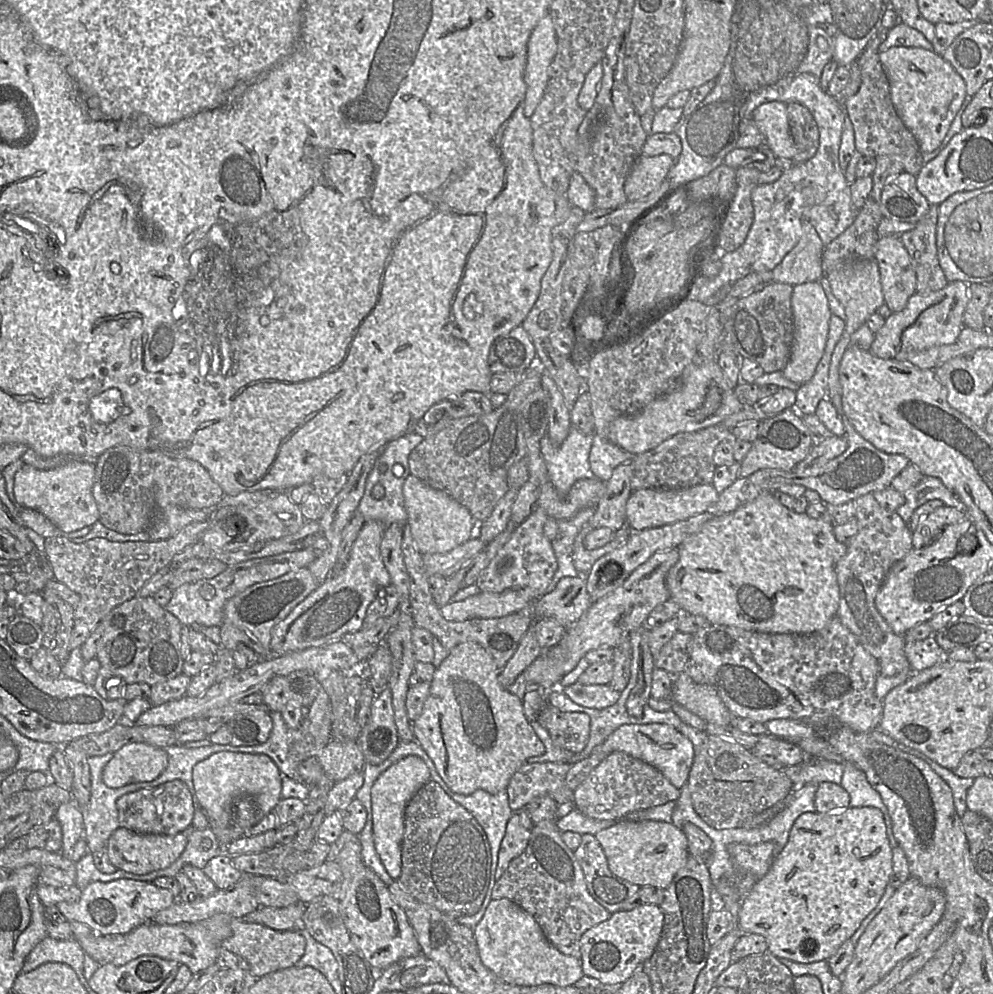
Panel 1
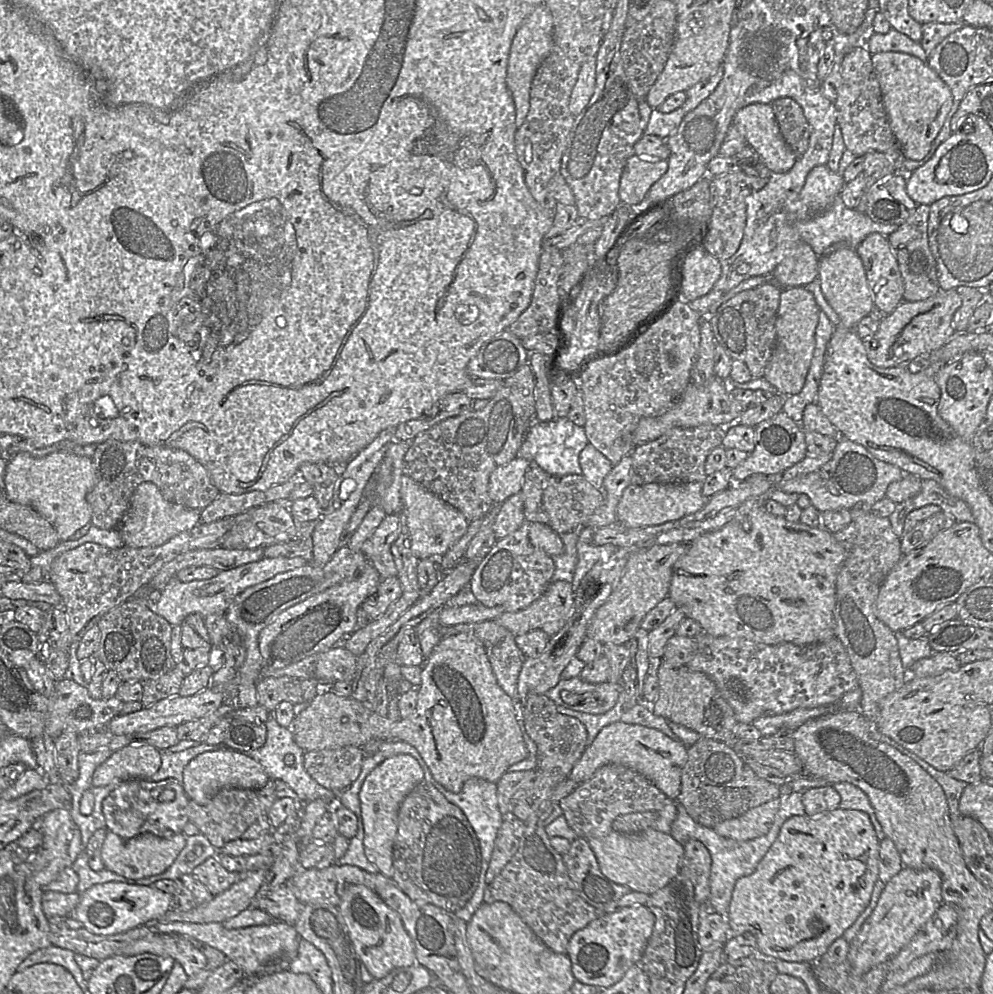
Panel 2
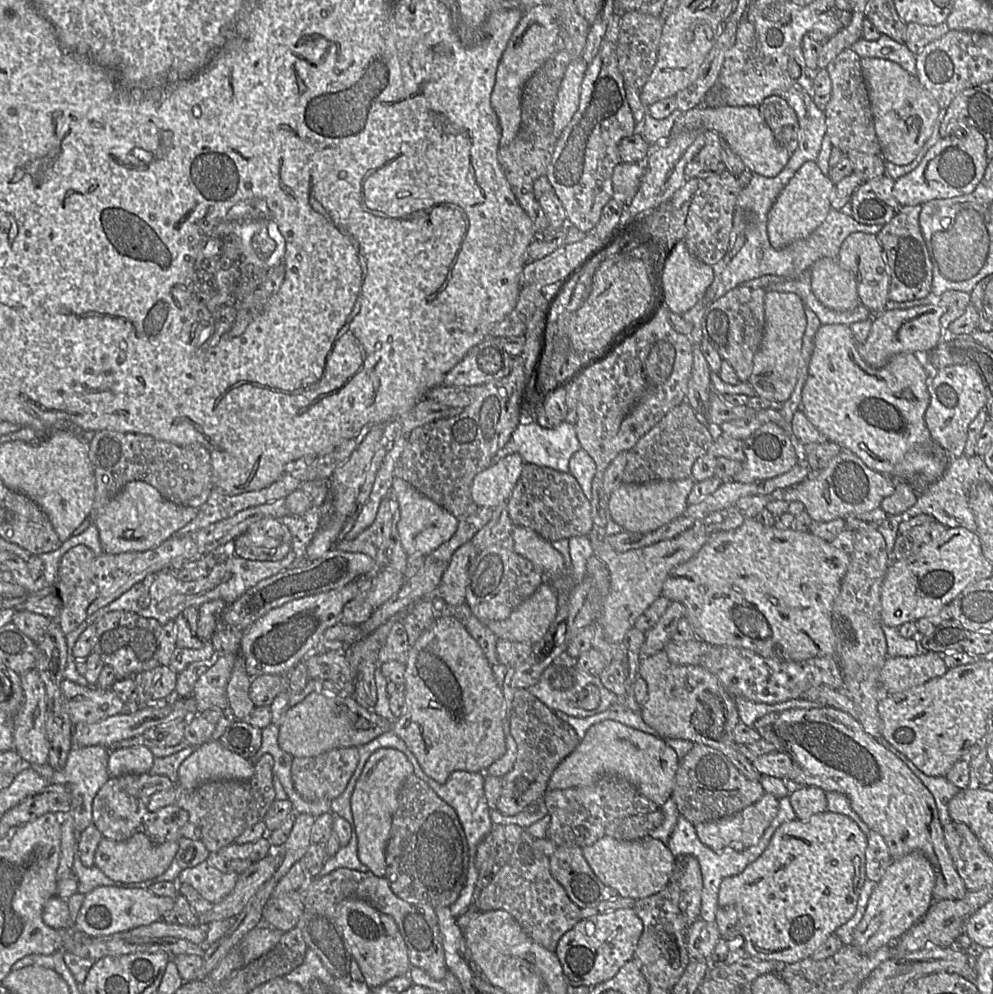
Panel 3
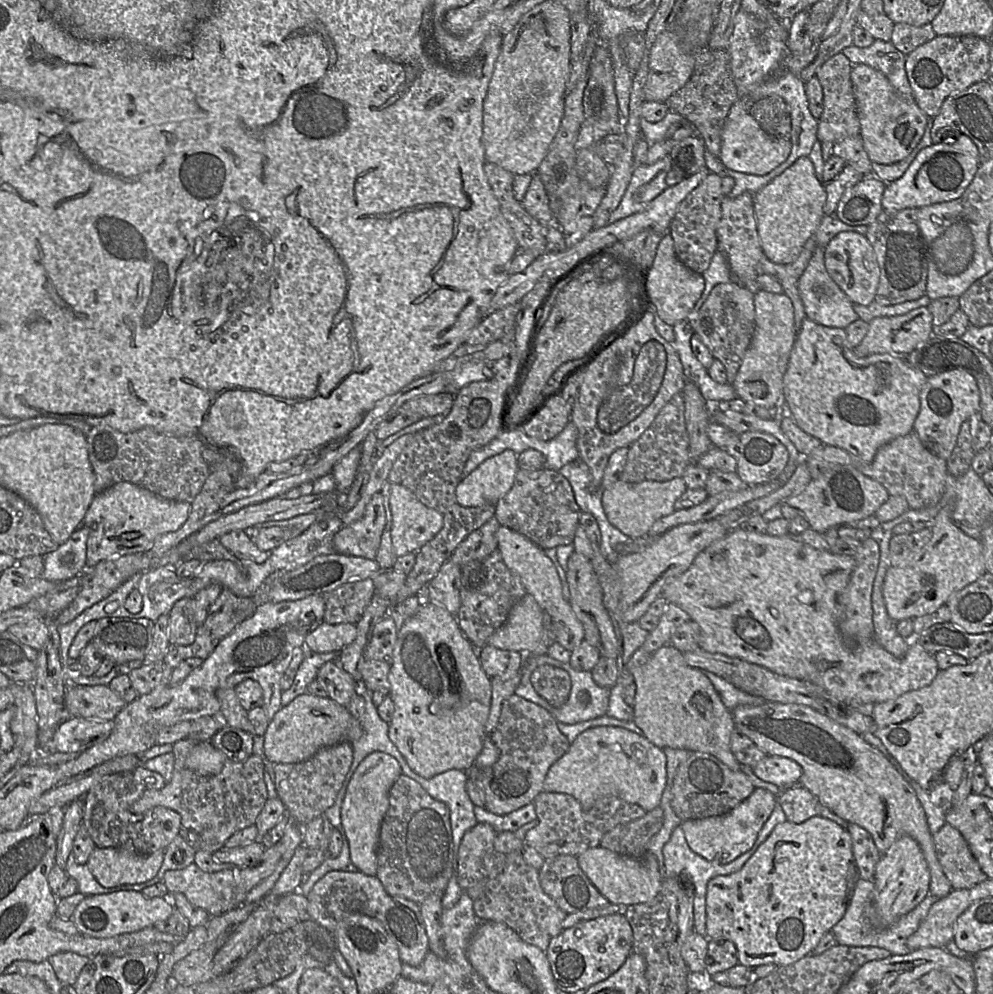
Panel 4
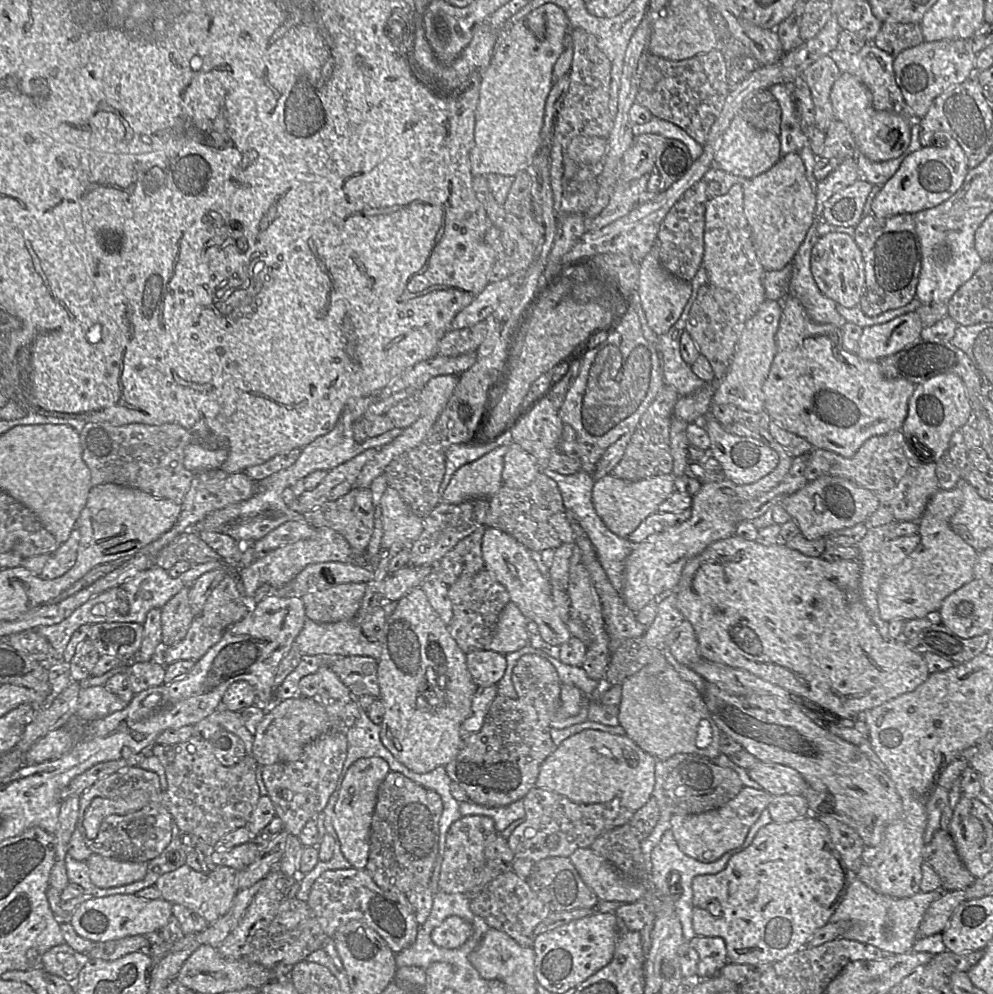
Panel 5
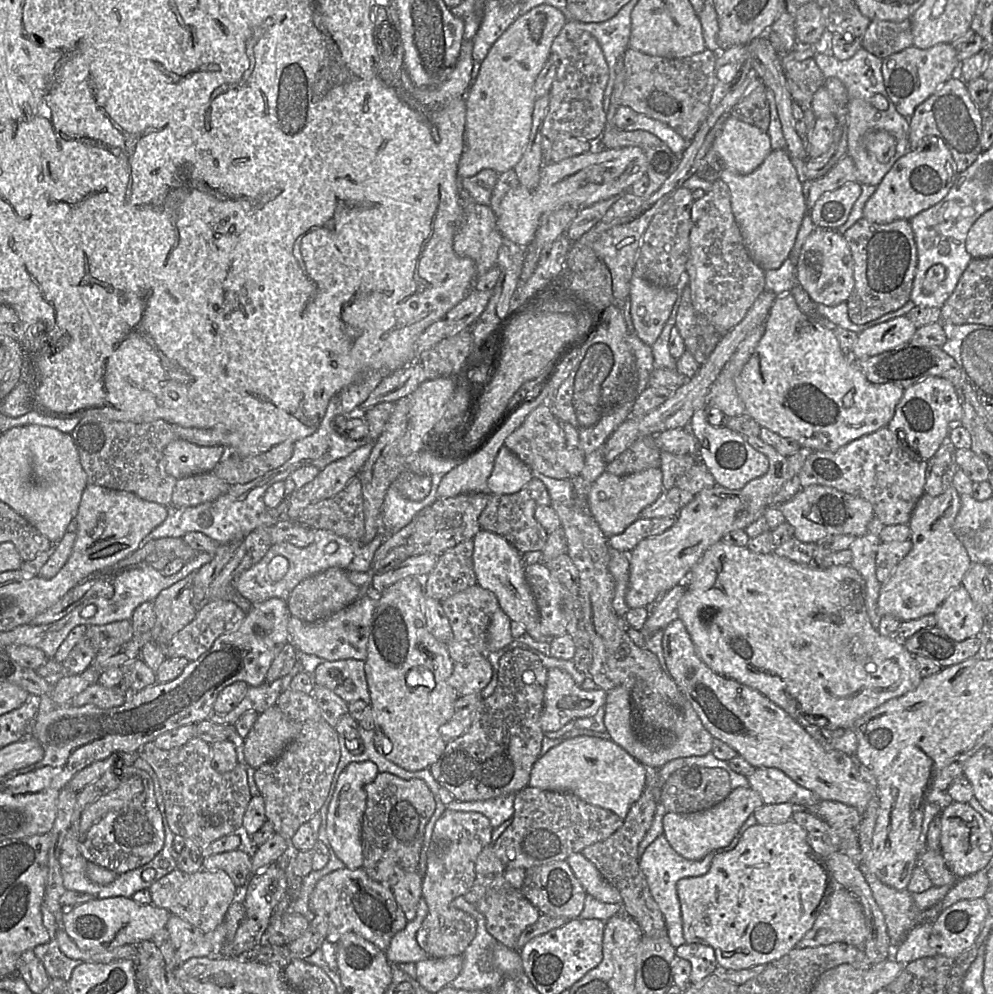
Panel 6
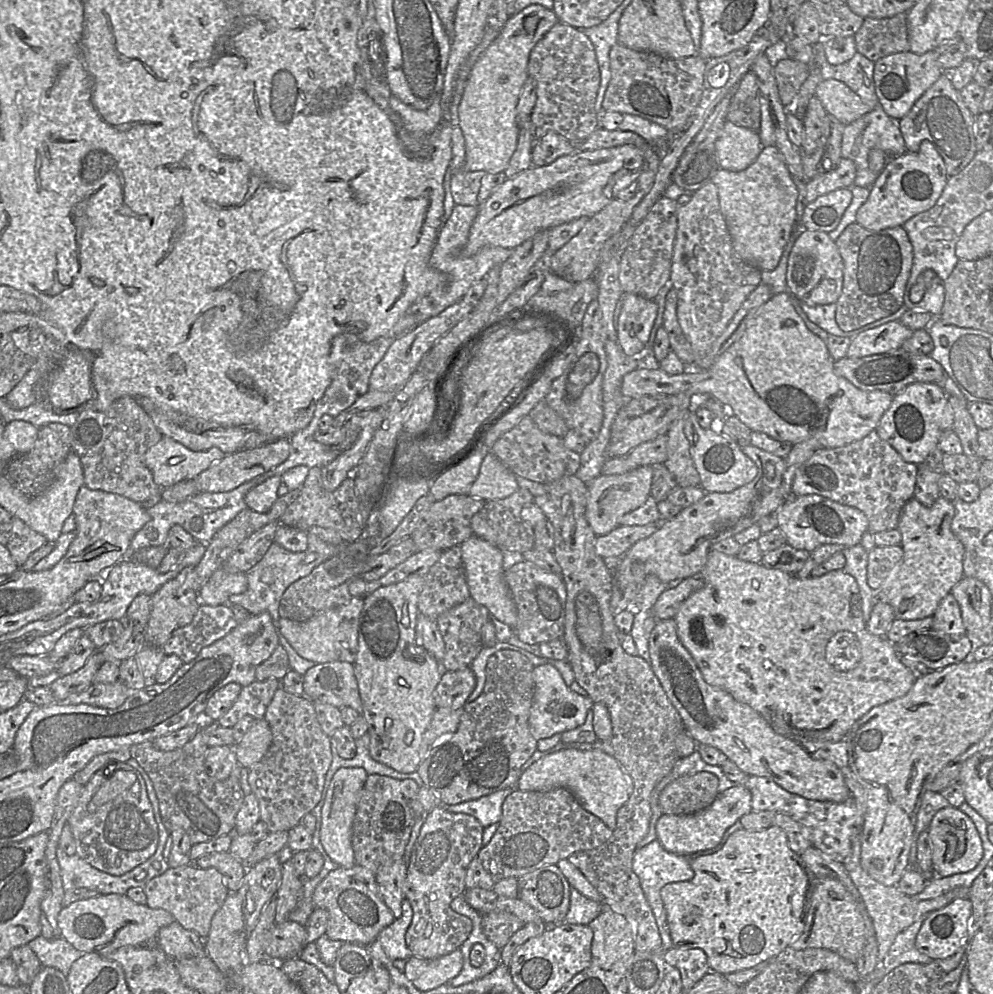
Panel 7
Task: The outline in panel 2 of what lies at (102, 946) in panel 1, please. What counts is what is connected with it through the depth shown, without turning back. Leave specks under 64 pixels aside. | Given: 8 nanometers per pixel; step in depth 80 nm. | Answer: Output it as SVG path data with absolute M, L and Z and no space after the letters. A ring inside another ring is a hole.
M159 934L137 940L125 947L119 955L135 956L151 953L171 957L182 965L189 978L192 978L207 965L206 956L189 939L180 935Z

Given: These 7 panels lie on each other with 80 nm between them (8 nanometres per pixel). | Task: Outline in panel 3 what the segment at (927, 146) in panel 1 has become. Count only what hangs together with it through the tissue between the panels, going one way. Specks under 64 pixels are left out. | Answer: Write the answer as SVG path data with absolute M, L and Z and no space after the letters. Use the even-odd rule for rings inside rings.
M862 58L862 75L868 91L880 155L895 165L911 163L930 138L940 107L917 77L899 64L881 58Z

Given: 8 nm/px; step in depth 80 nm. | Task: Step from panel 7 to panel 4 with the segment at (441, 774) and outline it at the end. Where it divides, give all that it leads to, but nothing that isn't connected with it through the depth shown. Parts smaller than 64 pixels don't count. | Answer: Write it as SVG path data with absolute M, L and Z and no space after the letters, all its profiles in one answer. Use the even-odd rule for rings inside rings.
M548 664L534 667L530 681L535 691L553 707L566 702L572 685L568 672ZM516 694L504 702L498 723L488 738L499 751L497 761L485 768L478 768L474 764L465 771L468 779L483 790L483 807L498 815L508 814L532 803L543 792L543 782L550 767L567 752L571 744L549 711Z

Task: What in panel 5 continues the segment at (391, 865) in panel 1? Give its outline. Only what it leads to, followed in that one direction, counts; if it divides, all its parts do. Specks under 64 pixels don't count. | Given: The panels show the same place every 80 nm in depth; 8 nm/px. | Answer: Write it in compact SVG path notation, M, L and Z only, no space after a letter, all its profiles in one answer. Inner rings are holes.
M380 757L361 758L345 774L334 806L333 827L341 851L353 868L366 870L370 851L370 832L379 786L390 772L388 763Z

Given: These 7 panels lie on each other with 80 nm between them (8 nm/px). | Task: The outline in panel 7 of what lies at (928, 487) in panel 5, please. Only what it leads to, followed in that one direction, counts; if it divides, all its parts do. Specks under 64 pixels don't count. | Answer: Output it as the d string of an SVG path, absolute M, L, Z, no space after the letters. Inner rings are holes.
M875 429L870 432L868 435L866 435L861 440L858 440L856 442L852 442L850 444L836 447L836 448L821 448L817 452L815 452L808 460L806 460L796 471L794 480L792 483L791 488L791 497L798 497L803 495L809 495L809 494L816 494L823 496L827 499L833 500L835 502L838 502L840 504L844 504L847 506L855 507L859 510L861 510L868 519L868 530L872 532L873 534L892 530L897 528L899 518L901 515L901 511L904 507L904 505L913 499L915 484L916 484L916 477L917 477L917 470L918 465L913 463L908 463L904 461L904 459L901 457L901 455L886 441L882 440L878 434L875 432Z

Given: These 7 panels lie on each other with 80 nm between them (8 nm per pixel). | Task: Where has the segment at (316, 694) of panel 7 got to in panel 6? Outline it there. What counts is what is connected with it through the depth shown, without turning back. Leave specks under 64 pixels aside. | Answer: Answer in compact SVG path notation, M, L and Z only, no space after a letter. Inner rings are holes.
M362 660L324 661L317 666L312 677L315 686L332 690L347 703L362 700L369 705L365 662Z

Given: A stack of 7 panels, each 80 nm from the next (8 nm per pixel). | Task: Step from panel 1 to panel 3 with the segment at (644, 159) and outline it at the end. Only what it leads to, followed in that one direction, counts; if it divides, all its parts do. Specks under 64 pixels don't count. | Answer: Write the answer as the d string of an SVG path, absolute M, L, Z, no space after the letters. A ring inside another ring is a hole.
M620 163L612 175L613 196L629 204L636 195L644 175L643 163Z

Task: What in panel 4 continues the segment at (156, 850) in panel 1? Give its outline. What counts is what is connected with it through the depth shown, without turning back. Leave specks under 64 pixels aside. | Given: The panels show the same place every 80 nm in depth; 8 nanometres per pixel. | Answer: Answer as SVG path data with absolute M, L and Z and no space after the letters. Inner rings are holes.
M95 847L88 867L105 888L146 882L157 875L164 859L164 850L141 855L132 849Z

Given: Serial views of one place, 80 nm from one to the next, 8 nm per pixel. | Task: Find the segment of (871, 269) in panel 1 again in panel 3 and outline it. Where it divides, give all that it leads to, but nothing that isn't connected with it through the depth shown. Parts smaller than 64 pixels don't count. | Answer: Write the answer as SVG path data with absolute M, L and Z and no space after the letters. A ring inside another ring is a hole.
M823 257L811 266L812 290L818 300L835 311L862 305L854 274L842 268L837 258Z

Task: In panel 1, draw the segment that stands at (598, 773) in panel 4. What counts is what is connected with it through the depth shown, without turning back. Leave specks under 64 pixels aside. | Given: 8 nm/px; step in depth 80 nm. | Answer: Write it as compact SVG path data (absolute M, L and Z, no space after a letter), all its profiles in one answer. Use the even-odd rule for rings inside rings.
M627 724L618 727L603 743L596 746L591 755L623 752L657 768L678 789L686 784L695 755L692 741L667 724Z

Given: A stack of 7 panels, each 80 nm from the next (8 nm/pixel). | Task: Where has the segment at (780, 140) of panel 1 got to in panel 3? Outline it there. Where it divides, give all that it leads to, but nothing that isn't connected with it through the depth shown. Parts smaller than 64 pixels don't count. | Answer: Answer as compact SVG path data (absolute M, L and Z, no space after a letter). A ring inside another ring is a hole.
M758 106L739 107L695 107L686 112L675 121L671 135L681 134L687 131L715 132L724 138L731 150L736 153L747 166L756 174L765 177L777 176L788 163L791 154L781 146L765 122Z

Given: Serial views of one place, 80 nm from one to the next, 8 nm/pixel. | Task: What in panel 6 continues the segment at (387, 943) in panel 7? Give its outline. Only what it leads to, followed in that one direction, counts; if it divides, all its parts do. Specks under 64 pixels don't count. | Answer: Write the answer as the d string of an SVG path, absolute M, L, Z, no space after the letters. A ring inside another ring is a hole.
M421 899L416 917L408 921L406 927L399 931L385 950L391 964L417 963L430 959L430 956L419 946L416 934L428 914L428 907Z

